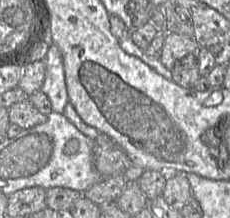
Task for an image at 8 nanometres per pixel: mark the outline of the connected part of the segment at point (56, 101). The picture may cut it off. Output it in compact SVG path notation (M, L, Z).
M52 44L44 58L46 73L40 91L49 98L52 110L63 113L69 102L67 93L63 58L60 50Z

